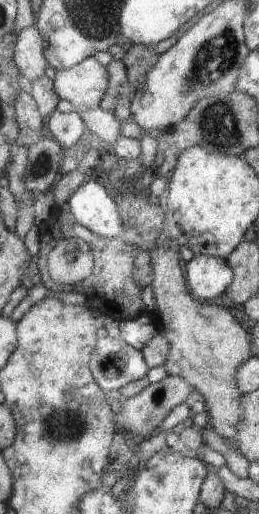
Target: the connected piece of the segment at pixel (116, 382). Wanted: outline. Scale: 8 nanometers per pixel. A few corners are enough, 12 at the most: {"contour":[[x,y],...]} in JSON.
{"contour":[[118,336],[99,340],[94,379],[107,392],[146,378],[143,353]]}

